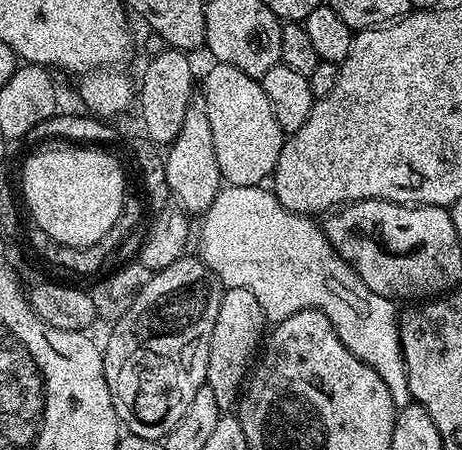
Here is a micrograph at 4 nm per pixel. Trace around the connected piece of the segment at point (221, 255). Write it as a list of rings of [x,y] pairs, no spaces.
[[[226,185],[218,190],[216,199],[206,209],[201,221],[202,230],[196,233],[197,256],[218,276],[226,289],[244,287],[252,291],[270,323],[288,319],[301,309],[319,309],[332,323],[340,343],[344,343],[356,359],[368,363],[368,367],[384,379],[384,387],[388,387],[388,395],[392,395],[395,410],[411,404],[408,371],[404,367],[404,355],[398,342],[399,314],[395,302],[384,295],[376,295],[376,291],[366,286],[358,272],[330,246],[325,232],[310,222],[313,220],[309,216],[284,208],[273,192],[262,185]]]

